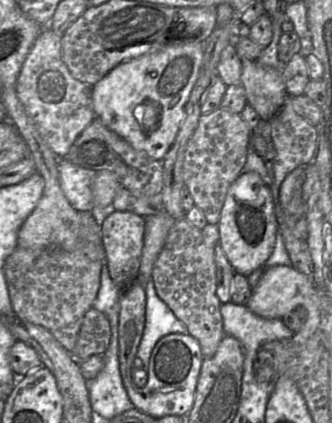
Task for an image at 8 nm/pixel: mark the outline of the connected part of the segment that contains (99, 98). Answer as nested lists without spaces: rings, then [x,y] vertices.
[[[182,39],[126,61],[92,86],[96,119],[134,149],[162,160],[173,145],[203,61],[203,41]]]

